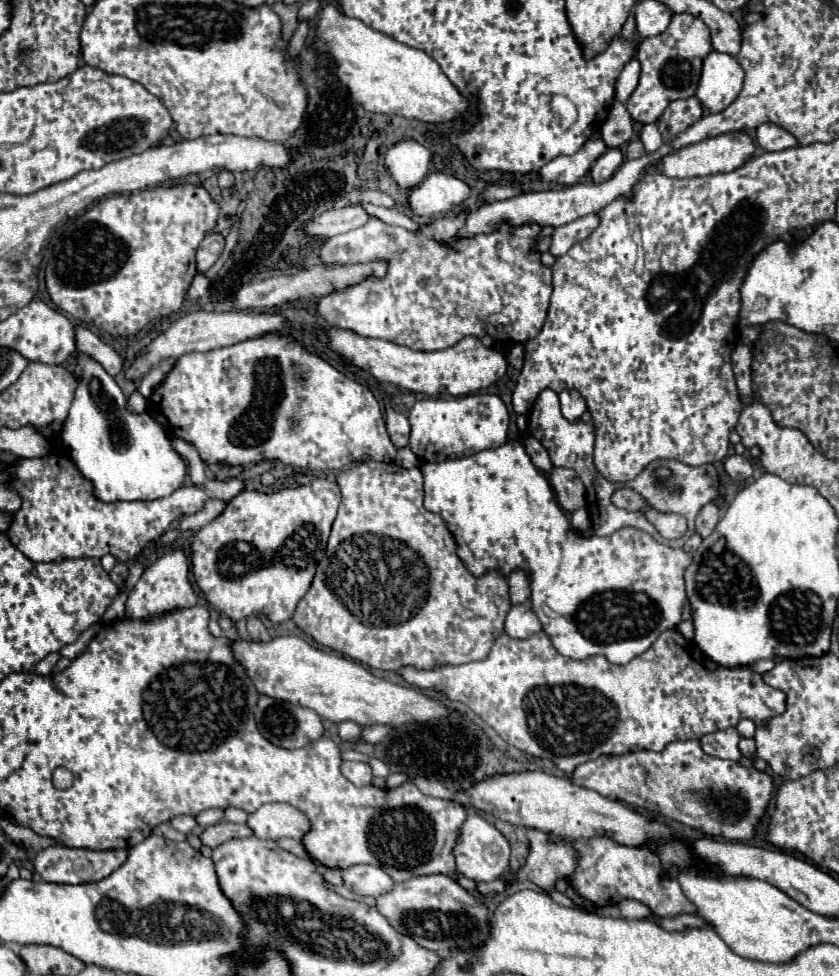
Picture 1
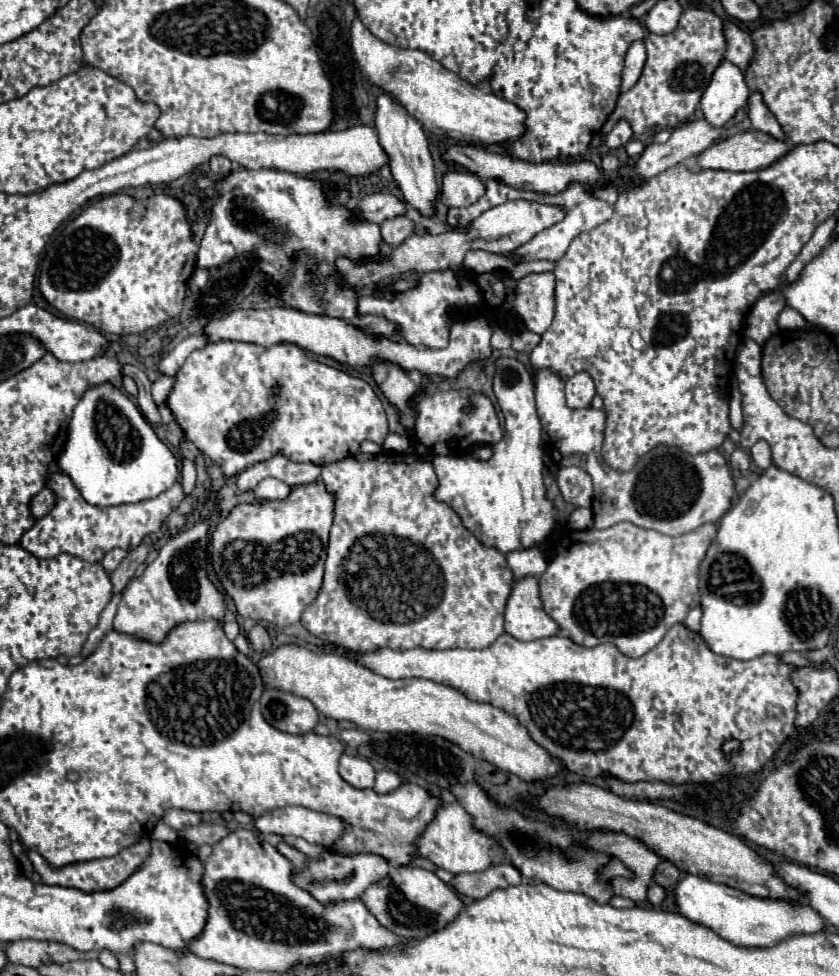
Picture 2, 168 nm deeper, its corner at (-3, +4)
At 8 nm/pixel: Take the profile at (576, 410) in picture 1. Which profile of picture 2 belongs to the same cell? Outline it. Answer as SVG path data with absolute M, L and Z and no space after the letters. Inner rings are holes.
M576 373L566 381L566 403L570 409L584 409L590 407L594 391L594 381L588 373Z

